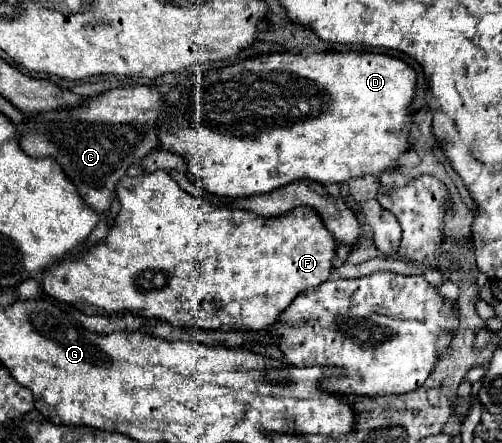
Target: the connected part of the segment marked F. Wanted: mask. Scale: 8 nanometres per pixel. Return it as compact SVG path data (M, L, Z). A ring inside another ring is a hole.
M156 170L156 172L148 172L142 176L124 176L120 180L120 184L116 186L116 196L120 202L120 210L114 218L114 224L108 232L108 236L104 240L100 240L98 244L90 246L82 256L66 256L64 260L58 260L56 264L52 264L50 268L46 268L42 272L42 292L58 302L70 304L72 308L78 308L80 312L88 314L88 316L128 316L128 314L138 314L144 316L146 320L162 320L168 322L170 326L190 326L190 328L198 328L198 330L220 330L222 324L228 326L224 330L238 330L238 332L260 332L266 330L270 324L274 324L280 316L282 310L286 310L286 306L296 298L296 294L300 294L306 288L318 286L324 280L328 280L330 276L330 268L334 264L334 256L336 256L336 240L334 236L324 228L324 222L320 220L320 216L316 214L316 210L308 208L308 206L300 206L294 208L282 216L274 216L274 218L264 218L264 216L256 216L250 210L232 210L228 206L216 206L210 204L202 198L192 196L190 192L182 190L168 172L164 170Z

